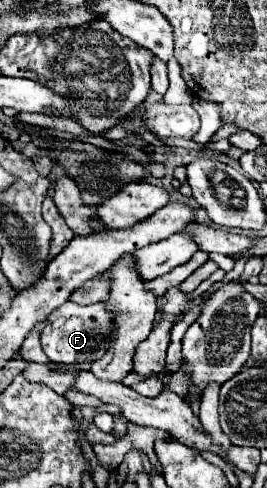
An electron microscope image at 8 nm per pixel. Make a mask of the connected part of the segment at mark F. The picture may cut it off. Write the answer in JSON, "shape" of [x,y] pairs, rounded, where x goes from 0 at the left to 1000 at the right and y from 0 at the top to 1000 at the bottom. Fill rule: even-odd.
{"shape":[[[247,617],[217,633],[202,633],[195,645],[180,650],[172,670],[157,674],[157,686],[150,686],[157,715],[180,727],[180,736],[217,748],[360,740],[404,719],[419,674],[427,674],[427,645],[397,633],[390,621],[315,629],[315,625]]]}

